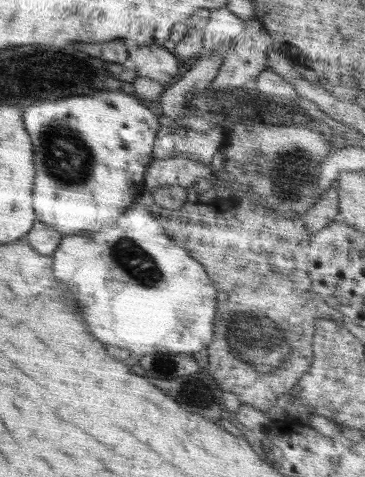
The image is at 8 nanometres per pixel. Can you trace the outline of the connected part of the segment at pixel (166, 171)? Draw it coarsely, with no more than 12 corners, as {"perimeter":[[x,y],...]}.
{"perimeter":[[190,155],[154,159],[144,172],[144,189],[195,186],[213,179],[213,169]]}

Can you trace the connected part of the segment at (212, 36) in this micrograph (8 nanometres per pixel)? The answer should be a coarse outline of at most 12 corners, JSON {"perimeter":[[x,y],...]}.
{"perimeter":[[225,6],[211,9],[202,54],[222,51],[245,21]]}

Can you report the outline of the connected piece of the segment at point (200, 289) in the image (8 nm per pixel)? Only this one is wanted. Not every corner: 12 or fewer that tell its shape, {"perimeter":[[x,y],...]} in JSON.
{"perimeter":[[134,202],[62,237],[56,280],[98,342],[193,355],[218,300]]}

